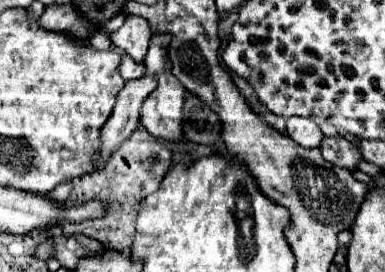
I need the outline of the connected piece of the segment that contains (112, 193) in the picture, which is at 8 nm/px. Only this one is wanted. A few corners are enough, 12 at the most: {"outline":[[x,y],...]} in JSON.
{"outline":[[142,125],[72,199],[104,199],[102,223],[64,225],[130,253],[140,201],[172,161]]}

